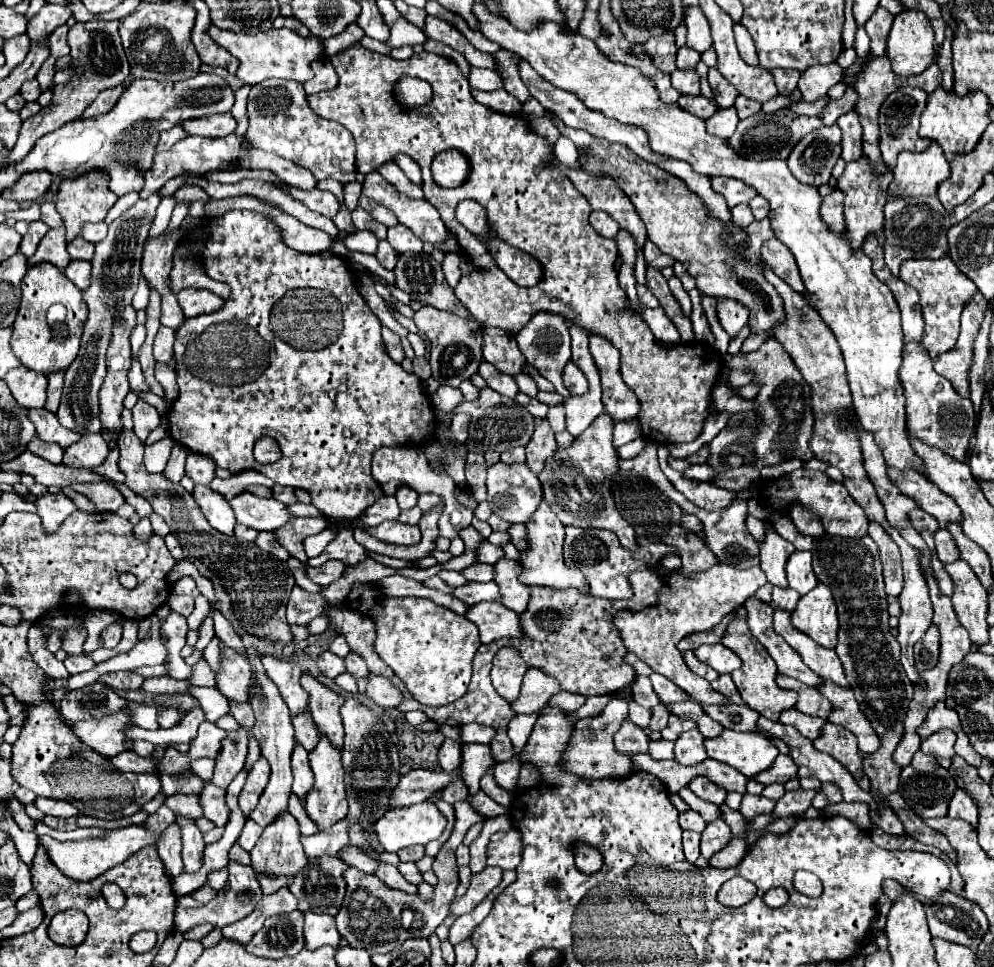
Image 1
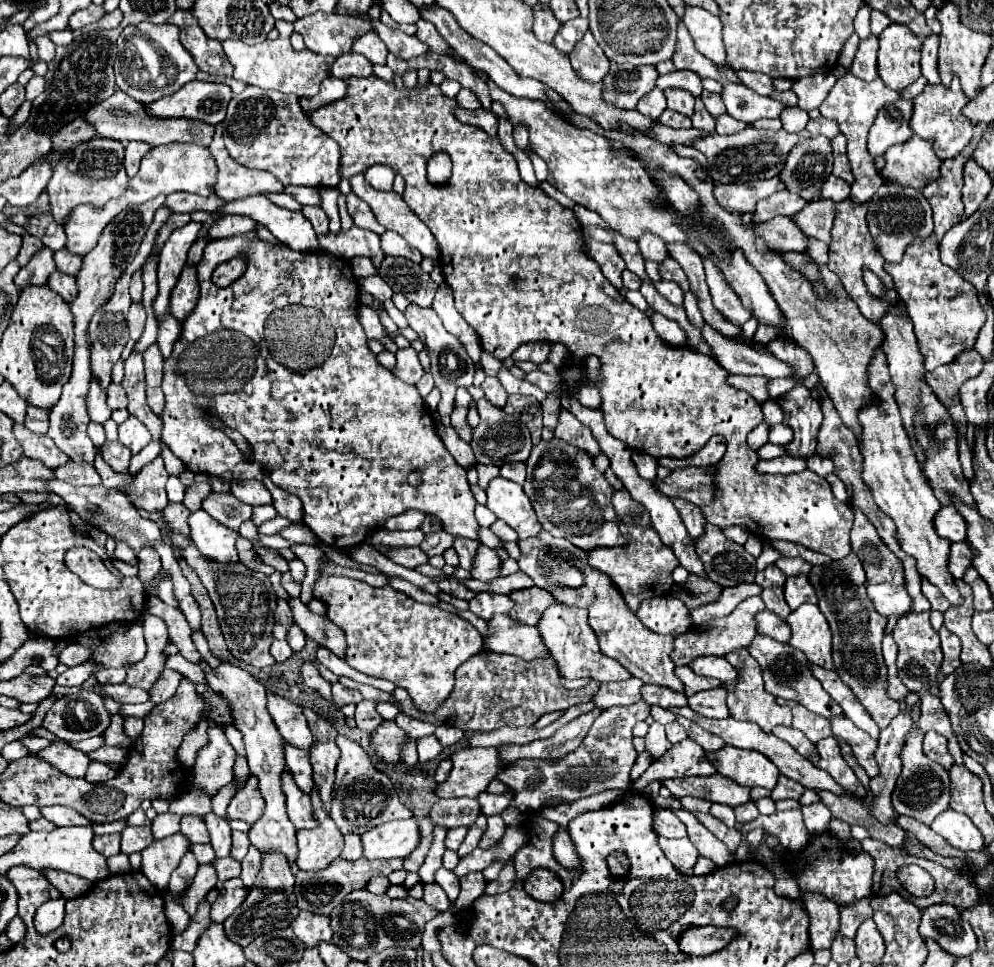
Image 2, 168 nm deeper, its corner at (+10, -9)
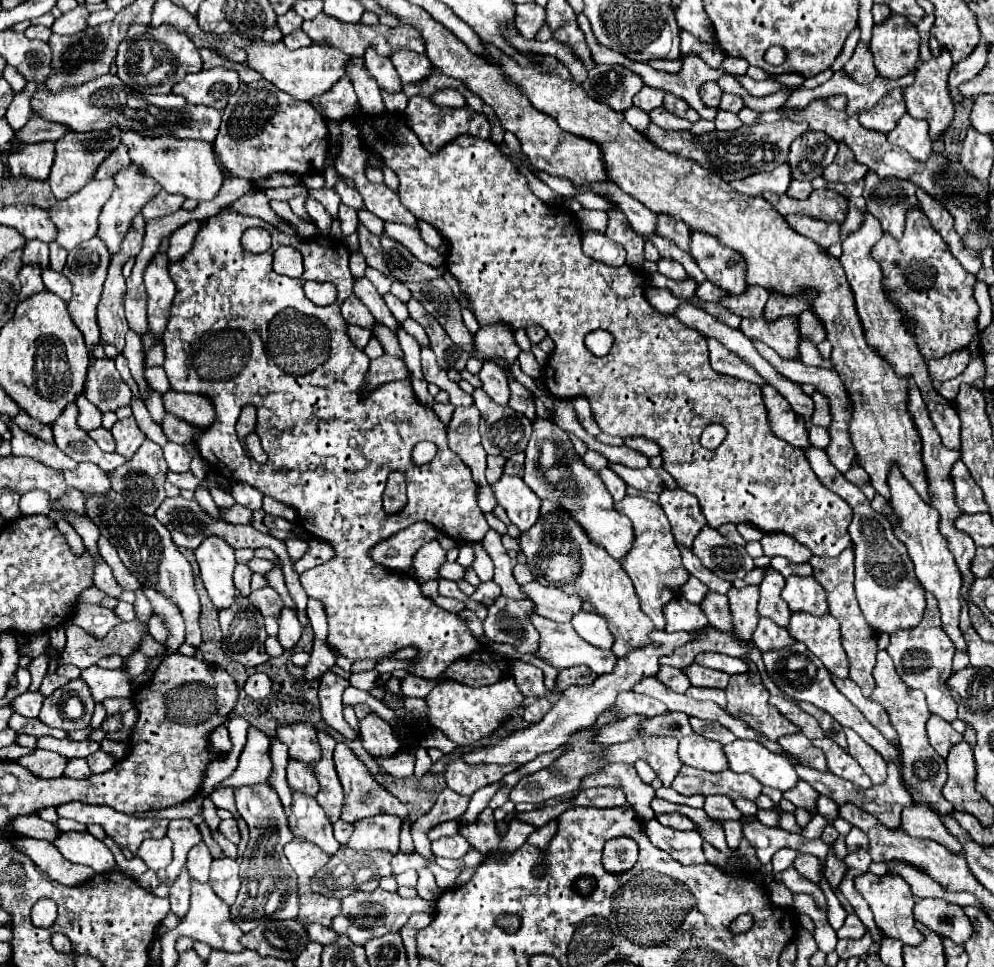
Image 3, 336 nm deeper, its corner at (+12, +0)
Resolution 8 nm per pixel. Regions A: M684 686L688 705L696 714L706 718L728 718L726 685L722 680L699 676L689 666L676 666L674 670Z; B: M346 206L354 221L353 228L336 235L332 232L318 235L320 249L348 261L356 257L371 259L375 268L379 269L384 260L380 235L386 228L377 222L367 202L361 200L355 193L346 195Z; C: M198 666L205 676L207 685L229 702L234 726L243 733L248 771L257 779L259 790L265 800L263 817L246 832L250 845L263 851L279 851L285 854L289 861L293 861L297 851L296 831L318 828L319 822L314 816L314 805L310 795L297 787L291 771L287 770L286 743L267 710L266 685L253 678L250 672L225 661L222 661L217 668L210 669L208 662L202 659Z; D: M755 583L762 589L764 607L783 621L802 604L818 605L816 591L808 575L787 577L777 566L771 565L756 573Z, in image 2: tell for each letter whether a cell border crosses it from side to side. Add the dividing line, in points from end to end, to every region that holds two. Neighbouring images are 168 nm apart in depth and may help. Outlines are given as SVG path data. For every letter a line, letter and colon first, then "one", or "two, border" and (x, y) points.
A: two, border (725, 686), (721, 685), (705, 689), (688, 697)
B: two, border (354, 225), (371, 229), (379, 235)
C: two, border (287, 770), (281, 776), (281, 784), (285, 797), (286, 814), (296, 830)
D: two, border (787, 577), (783, 586), (783, 598), (792, 610)

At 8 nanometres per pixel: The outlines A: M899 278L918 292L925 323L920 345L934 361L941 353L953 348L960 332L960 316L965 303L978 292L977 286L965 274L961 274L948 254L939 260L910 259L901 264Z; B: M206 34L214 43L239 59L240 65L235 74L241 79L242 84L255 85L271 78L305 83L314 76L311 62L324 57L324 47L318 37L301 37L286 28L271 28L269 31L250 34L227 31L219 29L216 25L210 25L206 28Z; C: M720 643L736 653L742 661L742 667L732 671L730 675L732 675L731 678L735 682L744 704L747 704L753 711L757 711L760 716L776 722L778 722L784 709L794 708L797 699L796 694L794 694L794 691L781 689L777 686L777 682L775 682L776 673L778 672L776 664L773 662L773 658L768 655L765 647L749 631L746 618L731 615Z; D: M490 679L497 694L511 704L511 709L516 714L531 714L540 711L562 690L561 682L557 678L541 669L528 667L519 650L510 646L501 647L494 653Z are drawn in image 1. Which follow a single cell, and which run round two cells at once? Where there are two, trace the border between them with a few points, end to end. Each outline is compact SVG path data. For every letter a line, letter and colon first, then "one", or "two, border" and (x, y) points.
A: one
B: one
C: one
D: two, border (530, 668), (522, 676), (519, 694), (511, 704)

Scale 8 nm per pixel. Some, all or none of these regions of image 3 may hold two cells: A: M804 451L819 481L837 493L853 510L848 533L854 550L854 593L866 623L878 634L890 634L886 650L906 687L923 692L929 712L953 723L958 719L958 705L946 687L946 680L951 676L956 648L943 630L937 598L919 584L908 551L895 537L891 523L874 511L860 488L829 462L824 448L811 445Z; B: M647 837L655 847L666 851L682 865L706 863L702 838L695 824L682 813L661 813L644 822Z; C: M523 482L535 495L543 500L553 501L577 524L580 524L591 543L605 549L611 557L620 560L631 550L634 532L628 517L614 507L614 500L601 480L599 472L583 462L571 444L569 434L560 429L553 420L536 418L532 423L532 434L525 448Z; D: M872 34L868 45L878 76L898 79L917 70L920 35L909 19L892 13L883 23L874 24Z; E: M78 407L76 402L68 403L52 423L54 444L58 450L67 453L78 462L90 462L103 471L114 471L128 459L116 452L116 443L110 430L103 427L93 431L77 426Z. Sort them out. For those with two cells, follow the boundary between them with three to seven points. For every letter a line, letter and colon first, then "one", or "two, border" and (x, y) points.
A: two, border (924, 590), (925, 606), (923, 616), (918, 623), (907, 629), (894, 630), (890, 634)
B: two, border (659, 817), (658, 819), (663, 824), (672, 828), (695, 830)
C: one
D: one
E: two, border (88, 431), (88, 435), (101, 449), (115, 452)

